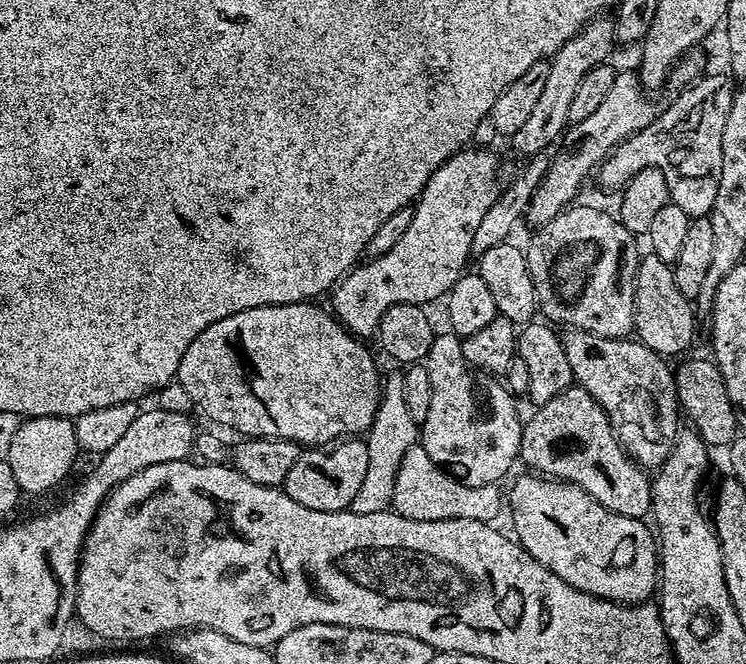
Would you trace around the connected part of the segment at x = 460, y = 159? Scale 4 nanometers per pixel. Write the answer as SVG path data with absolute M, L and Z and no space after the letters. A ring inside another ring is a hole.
M469 146L463 152L456 152L426 182L426 186L420 191L418 199L412 208L410 226L406 226L402 238L394 242L386 254L371 257L367 262L357 263L351 272L340 277L335 288L331 289L331 311L337 320L357 338L368 338L375 333L380 326L382 314L390 310L390 306L399 304L419 304L428 306L431 300L447 297L448 292L458 282L458 278L465 275L464 268L472 256L472 243L474 242L474 230L482 223L486 210L494 206L494 202L502 191L502 184L496 181L496 156L495 151Z

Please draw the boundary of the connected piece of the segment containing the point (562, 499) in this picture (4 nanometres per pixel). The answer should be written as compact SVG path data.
M524 474L528 476L520 476L512 484L512 489L507 489L506 504L512 508L512 524L516 527L514 531L515 539L520 545L527 550L538 562L542 562L542 566L546 566L546 570L550 570L554 574L558 574L558 578L562 578L562 582L566 582L570 586L574 586L578 590L582 590L591 596L597 596L603 600L613 600L615 604L639 604L647 601L648 596L657 591L658 588L658 541L654 535L653 529L644 525L643 519L634 516L620 516L617 512L606 510L606 506L602 506L594 498L590 498L590 494L586 494L586 490L582 490L578 486L568 484L564 480L554 480L545 478L539 474Z

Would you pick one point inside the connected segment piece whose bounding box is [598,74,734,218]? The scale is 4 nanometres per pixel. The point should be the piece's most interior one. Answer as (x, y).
(685, 142)

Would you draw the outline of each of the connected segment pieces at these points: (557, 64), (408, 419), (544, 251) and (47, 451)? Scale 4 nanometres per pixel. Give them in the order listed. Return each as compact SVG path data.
M597 14L580 29L578 34L574 34L574 38L567 40L550 57L550 74L546 74L546 87L542 90L528 121L510 138L510 144L518 155L531 158L547 153L559 141L564 135L565 128L569 127L570 102L578 90L579 83L582 82L582 78L586 78L586 73L590 69L609 59L612 44L616 43L615 19L608 14Z
M392 372L383 377L380 405L376 411L374 422L368 427L366 443L370 454L370 466L366 470L366 480L362 482L362 490L354 494L351 511L358 514L374 514L386 512L392 508L394 494L394 478L398 478L398 466L402 466L402 458L406 458L406 450L418 443L418 416L412 413L408 405L408 396L404 393L404 376L400 372Z
M579 204L565 208L558 218L535 229L531 233L532 241L526 244L528 269L534 282L539 315L556 326L564 324L599 336L627 337L636 323L636 271L642 259L642 251L636 245L637 237L626 230L613 213L611 216L608 212Z
M30 416L19 426L16 437L10 445L8 455L8 465L10 470L14 470L14 482L18 482L21 493L28 492L48 492L51 488L56 488L68 476L68 471L72 468L72 463L78 457L76 446L76 435L74 434L74 423L66 416Z

